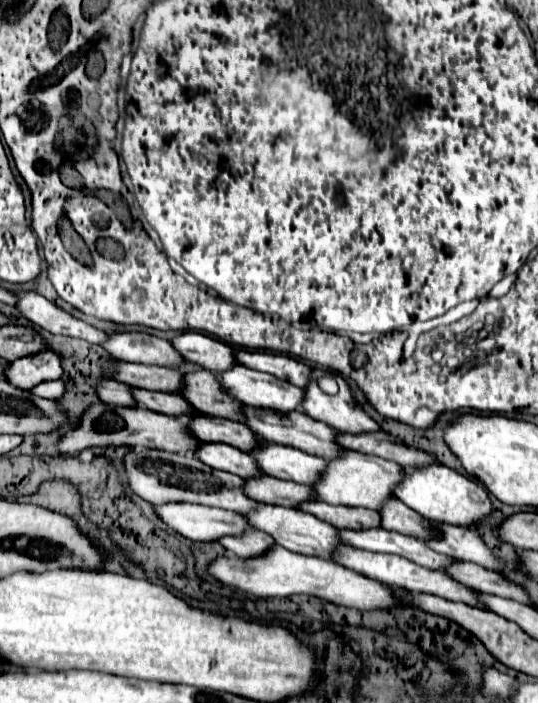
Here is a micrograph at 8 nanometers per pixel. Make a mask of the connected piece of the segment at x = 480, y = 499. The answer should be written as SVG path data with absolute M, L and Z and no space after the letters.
M427 466L427 468L415 468L407 472L403 484L397 488L397 498L405 502L409 508L419 512L421 516L443 522L443 524L455 524L463 528L479 526L487 516L493 512L493 502L489 498L489 492L473 478L467 478L447 466Z

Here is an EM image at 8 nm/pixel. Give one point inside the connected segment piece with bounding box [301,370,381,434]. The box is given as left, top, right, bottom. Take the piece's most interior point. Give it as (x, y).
(342, 411)

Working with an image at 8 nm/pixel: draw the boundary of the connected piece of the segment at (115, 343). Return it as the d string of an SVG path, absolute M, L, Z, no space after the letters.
M115 332L107 344L101 344L111 356L123 362L137 362L147 366L179 368L185 360L167 340L159 340L145 332Z

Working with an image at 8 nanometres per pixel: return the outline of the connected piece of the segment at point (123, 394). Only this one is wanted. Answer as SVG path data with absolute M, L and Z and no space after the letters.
M103 380L103 384L99 386L99 396L105 404L115 404L115 406L125 406L125 408L139 406L137 398L133 398L131 394L131 386L117 380Z

